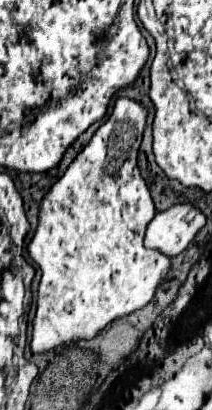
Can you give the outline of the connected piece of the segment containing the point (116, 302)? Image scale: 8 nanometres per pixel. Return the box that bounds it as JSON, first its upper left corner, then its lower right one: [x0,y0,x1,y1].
[27,96,171,354]

